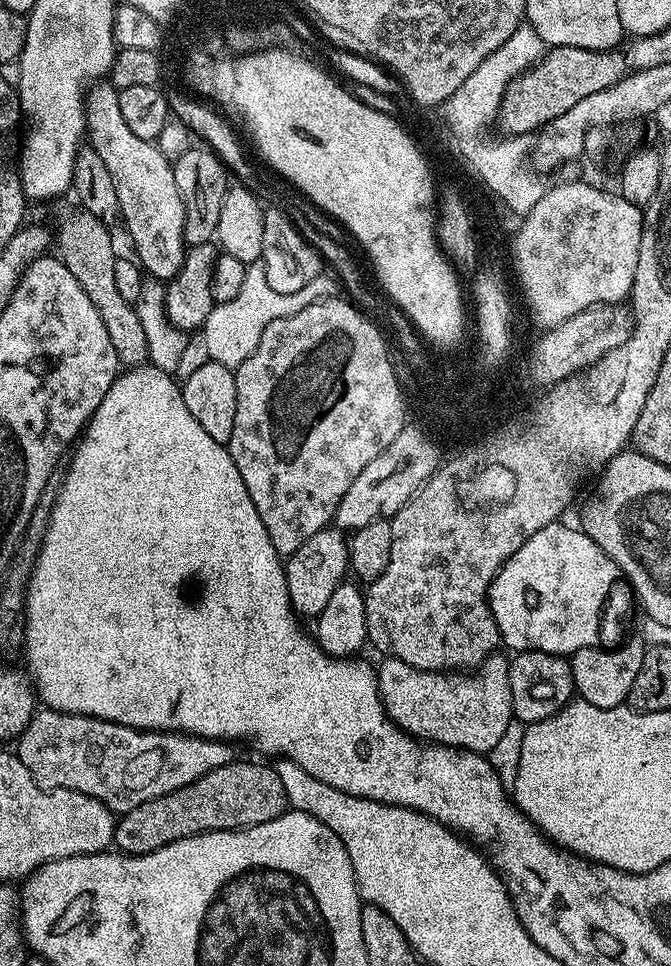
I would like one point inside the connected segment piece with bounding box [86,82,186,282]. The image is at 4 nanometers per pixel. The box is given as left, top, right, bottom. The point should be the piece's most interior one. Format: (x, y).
(148, 200)

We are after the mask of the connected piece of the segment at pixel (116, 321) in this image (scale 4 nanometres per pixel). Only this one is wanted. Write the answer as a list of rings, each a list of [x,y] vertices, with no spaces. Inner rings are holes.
[[[83,210],[68,212],[60,220],[60,233],[54,236],[55,245],[59,248],[58,259],[74,274],[78,286],[86,290],[90,302],[94,302],[102,323],[110,333],[110,342],[118,354],[121,365],[140,366],[148,360],[146,350],[146,333],[142,330],[135,307],[122,293],[118,291],[118,281],[114,279],[114,262],[118,259],[118,252],[112,245],[112,236],[108,233],[109,225],[99,220],[92,213]]]

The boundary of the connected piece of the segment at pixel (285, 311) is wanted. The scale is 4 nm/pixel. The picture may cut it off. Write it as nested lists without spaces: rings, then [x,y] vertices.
[[[262,262],[249,264],[246,279],[242,282],[238,295],[231,302],[213,304],[202,329],[202,337],[206,342],[210,360],[235,370],[250,354],[254,354],[254,346],[262,338],[262,330],[270,326],[278,318],[286,318],[290,314],[298,314],[308,304],[323,300],[335,293],[337,281],[331,275],[322,274],[310,282],[310,286],[302,286],[295,294],[278,294],[278,290],[270,290],[270,282],[266,282],[266,266]]]

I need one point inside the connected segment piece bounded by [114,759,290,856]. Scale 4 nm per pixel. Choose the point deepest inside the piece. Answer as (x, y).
(239, 795)

